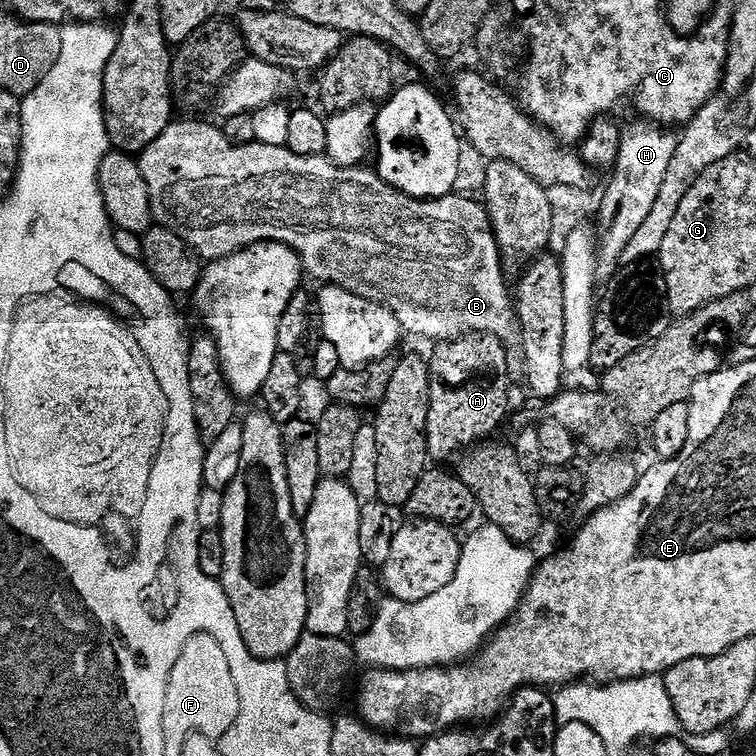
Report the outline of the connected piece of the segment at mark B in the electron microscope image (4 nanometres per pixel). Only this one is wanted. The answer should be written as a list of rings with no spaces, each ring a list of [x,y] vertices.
[[[180,120],[169,124],[167,130],[158,134],[150,146],[146,146],[139,153],[142,178],[146,178],[146,190],[150,190],[150,210],[152,219],[159,227],[168,228],[178,238],[188,243],[201,261],[211,262],[221,260],[230,254],[240,252],[249,244],[258,244],[261,240],[280,240],[287,232],[296,228],[296,240],[294,247],[300,254],[304,271],[310,277],[321,280],[319,283],[334,288],[345,288],[354,294],[358,294],[367,300],[373,300],[375,304],[386,306],[398,318],[401,329],[405,333],[413,332],[416,336],[429,336],[432,340],[444,340],[452,342],[463,332],[493,332],[496,336],[504,336],[508,331],[515,329],[518,324],[517,311],[514,307],[514,296],[504,285],[504,268],[500,265],[502,260],[501,248],[496,244],[495,234],[492,232],[491,222],[488,220],[488,212],[485,205],[479,199],[469,198],[467,195],[453,194],[443,196],[437,200],[415,200],[413,196],[407,196],[394,186],[390,186],[375,171],[367,167],[341,168],[340,165],[323,156],[299,156],[285,146],[266,146],[265,144],[231,144],[226,138],[223,127],[212,124],[203,124],[200,120]]]

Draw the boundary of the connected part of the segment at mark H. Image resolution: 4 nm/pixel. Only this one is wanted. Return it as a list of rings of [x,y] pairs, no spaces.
[[[655,122],[647,123],[632,124],[623,129],[616,166],[610,172],[612,181],[607,181],[605,198],[598,205],[600,228],[598,227],[596,275],[600,278],[617,275],[623,251],[650,216],[658,200],[658,193],[662,190],[662,178],[666,178],[666,170],[670,170],[670,162],[674,159],[677,133],[674,134],[672,132],[675,131]]]

